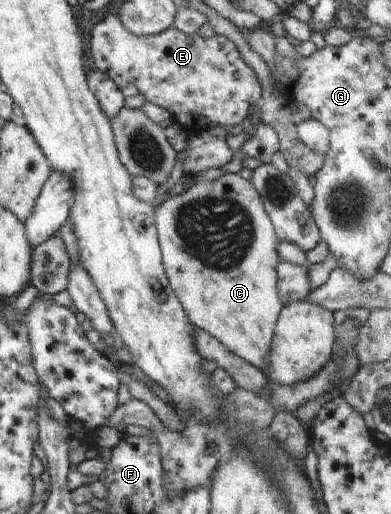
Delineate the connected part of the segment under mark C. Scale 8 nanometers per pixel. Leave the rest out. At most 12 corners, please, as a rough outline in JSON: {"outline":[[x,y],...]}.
{"outline":[[239,173],[155,206],[193,326],[263,374],[278,238]]}

